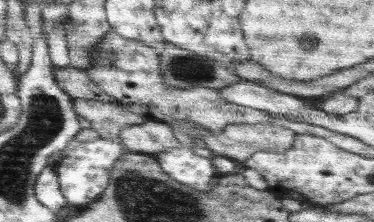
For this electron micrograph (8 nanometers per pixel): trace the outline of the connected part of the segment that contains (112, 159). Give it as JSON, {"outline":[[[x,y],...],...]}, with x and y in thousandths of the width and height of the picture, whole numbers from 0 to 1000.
{"outline":[[[262,622],[230,644],[214,644],[195,626],[160,689],[168,694],[168,707],[163,725],[147,734],[147,779],[152,779],[152,815],[166,878],[184,923],[233,928],[286,851],[302,739],[345,680],[329,658],[329,644]]]}

